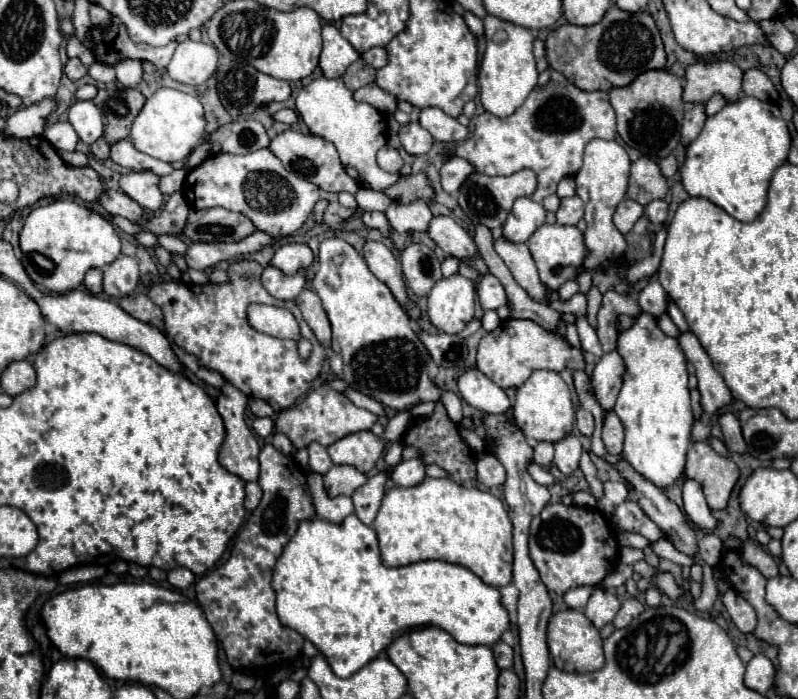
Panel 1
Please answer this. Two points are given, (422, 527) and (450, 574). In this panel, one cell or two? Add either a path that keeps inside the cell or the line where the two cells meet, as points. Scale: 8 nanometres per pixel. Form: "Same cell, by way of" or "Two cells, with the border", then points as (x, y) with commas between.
Two cells, with the border (400, 567), (411, 565), (418, 561), (447, 561), (448, 563), (467, 567), (472, 573), (478, 575), (484, 583), (489, 585)

